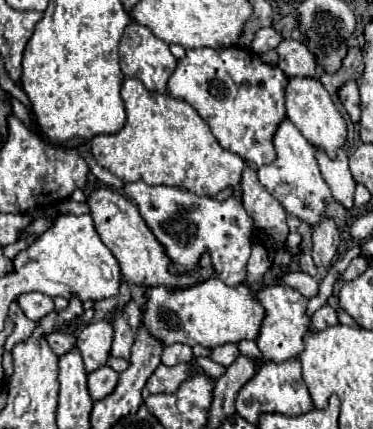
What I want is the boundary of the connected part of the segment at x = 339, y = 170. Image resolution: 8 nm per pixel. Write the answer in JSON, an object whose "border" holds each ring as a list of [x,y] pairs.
{"border":[[[314,147],[314,155],[316,155],[322,177],[328,183],[334,199],[338,203],[342,203],[346,209],[352,209],[354,207],[354,185],[356,185],[356,181],[352,179],[352,173],[348,169],[346,151],[338,149],[336,157],[330,159],[322,149]]]}

